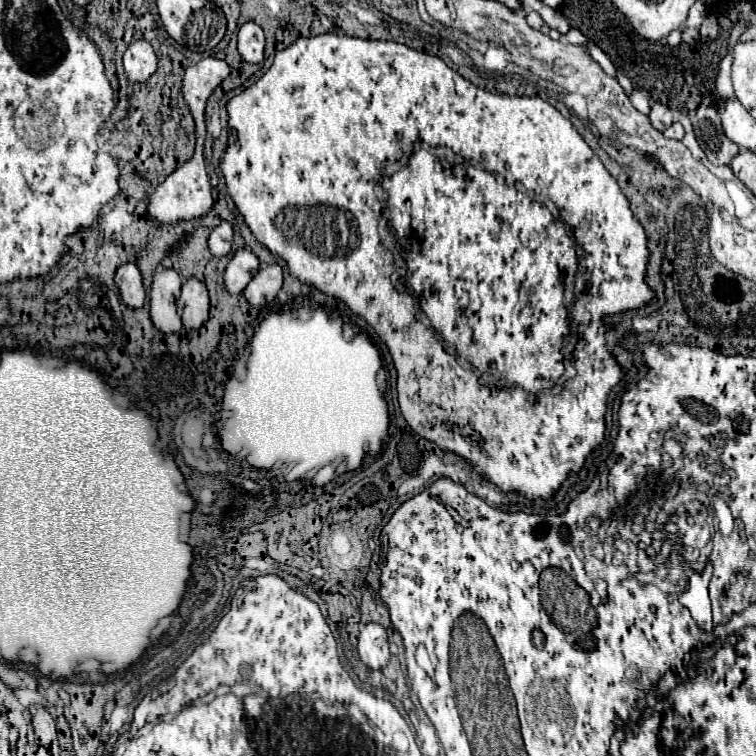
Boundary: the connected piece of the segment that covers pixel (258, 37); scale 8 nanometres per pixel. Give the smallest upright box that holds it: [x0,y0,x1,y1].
[237,21,265,63]

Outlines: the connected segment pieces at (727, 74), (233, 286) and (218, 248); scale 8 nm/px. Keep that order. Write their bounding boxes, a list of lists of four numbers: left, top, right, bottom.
[[715,51,733,99],[223,249,259,293],[207,221,233,257]]

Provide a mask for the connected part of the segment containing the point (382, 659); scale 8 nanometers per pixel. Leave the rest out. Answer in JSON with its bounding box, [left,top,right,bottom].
[359,623,389,669]

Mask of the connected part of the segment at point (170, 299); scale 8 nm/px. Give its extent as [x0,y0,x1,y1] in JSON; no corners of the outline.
[151,269,183,333]

